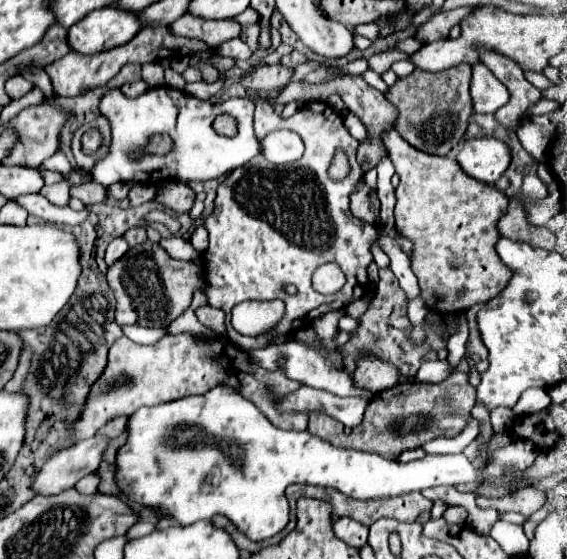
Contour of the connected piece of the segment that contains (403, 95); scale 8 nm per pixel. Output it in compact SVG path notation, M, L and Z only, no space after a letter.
M467 63L455 65L445 71L435 71L435 73L415 69L411 75L397 79L397 83L393 87L389 87L387 99L399 109L399 121L397 121L399 135L419 151L425 151L429 155L441 155L441 157L447 155L463 139L463 135L467 131L469 115L473 113L469 85L471 85L471 65L467 65Z

